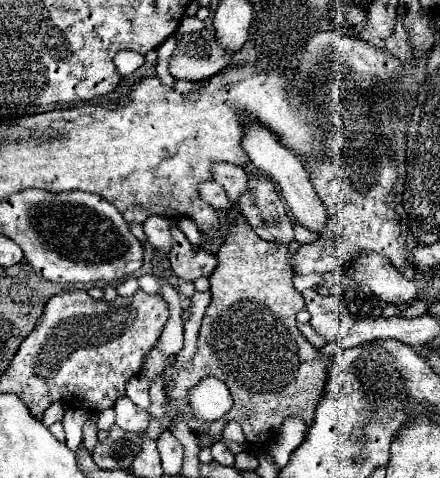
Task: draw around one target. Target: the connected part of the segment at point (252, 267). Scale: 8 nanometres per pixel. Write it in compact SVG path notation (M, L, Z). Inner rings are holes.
M235 221L231 224L226 241L216 253L218 265L214 273L208 277L212 299L204 313L202 327L198 333L198 349L194 359L188 363L188 367L174 377L168 411L172 417L176 417L178 413L184 413L194 433L210 435L214 441L222 439L222 431L228 421L238 421L242 425L246 443L250 443L250 447L268 447L274 441L284 419L294 415L294 417L300 417L306 425L312 423L316 403L320 401L320 397L324 397L324 389L326 389L326 377L328 377L326 361L334 361L334 359L328 355L322 355L320 349L310 345L296 327L296 313L304 309L304 297L292 287L292 271L288 267L286 245L268 243L260 239L246 223L246 221ZM206 377L216 377L224 381L234 399L232 409L222 419L216 419L212 423L196 419L192 415L192 407L188 405L188 389L198 385Z

